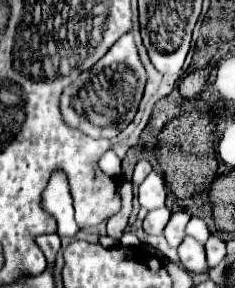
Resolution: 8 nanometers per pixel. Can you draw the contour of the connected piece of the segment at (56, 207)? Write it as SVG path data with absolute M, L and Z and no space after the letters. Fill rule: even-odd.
M54 174L50 184L44 190L44 208L50 212L58 222L58 236L74 236L78 232L78 224L74 220L74 206L72 196L68 190L68 182L62 174Z

